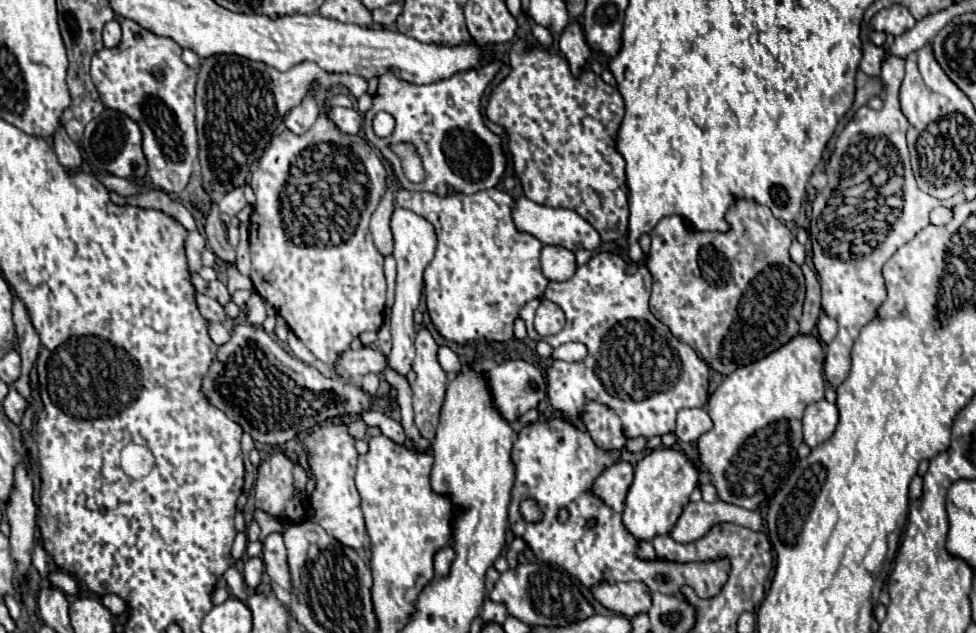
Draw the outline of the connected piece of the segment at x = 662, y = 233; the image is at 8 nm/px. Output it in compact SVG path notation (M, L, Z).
M738 200L726 220L732 230L720 234L690 232L678 216L662 218L650 232L652 248L646 264L654 278L652 314L722 376L790 342L798 334L804 304L804 274L788 256L790 230L766 206L752 200Z

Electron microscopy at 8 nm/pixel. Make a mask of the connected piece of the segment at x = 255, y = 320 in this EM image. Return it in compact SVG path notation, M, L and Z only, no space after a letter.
M252 292L252 296L248 298L246 306L248 306L248 310L246 310L246 320L248 320L250 324L262 324L264 318L267 318L266 304L264 304L264 300L262 300L256 292Z

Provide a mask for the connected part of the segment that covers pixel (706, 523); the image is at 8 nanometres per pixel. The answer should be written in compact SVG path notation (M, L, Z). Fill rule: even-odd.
M700 500L700 502L690 502L684 508L671 537L676 542L690 544L690 542L706 536L706 532L710 532L710 528L714 528L714 524L722 524L722 522L738 524L738 526L750 528L754 532L764 532L764 522L758 512L738 508L738 506L726 504L726 502L720 502L720 500L716 500L712 504Z

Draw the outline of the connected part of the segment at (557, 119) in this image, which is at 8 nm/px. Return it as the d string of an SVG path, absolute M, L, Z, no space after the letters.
M518 40L510 48L510 74L492 90L486 106L486 118L502 124L508 136L506 146L514 172L520 178L528 200L550 208L574 210L594 226L602 242L612 242L626 234L628 188L624 178L624 158L616 150L616 132L624 118L624 102L614 86L606 84L588 68L584 68L580 76L574 76L564 56L550 54L546 48Z

